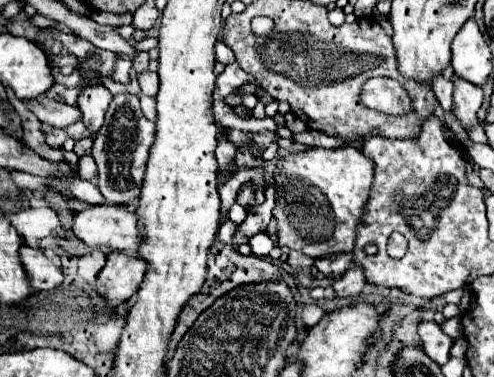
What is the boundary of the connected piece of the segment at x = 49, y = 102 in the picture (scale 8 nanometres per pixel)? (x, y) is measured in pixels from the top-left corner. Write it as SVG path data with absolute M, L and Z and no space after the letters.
M41 97L39 101L25 101L29 103L29 109L35 113L35 117L43 123L49 123L53 127L67 127L71 123L75 123L77 119L81 119L81 111L79 107L71 107L63 101L57 99L49 99L49 97Z

